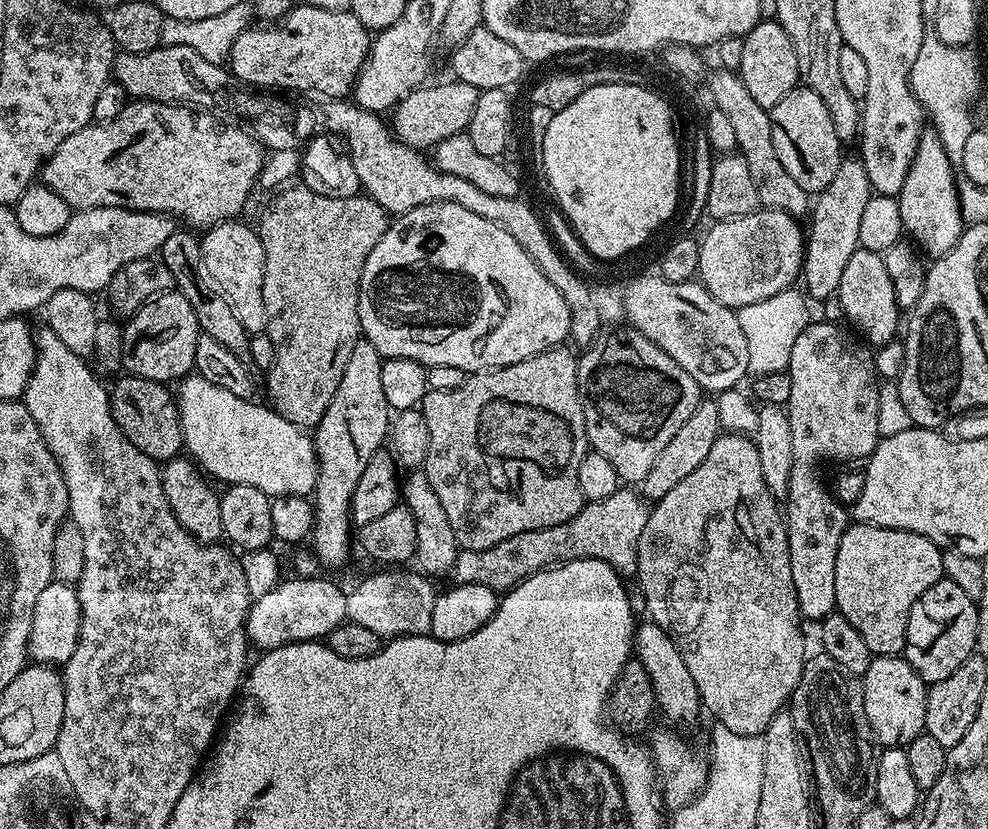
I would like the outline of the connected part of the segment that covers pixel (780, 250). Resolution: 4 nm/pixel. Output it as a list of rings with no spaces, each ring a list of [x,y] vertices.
[[[766,207],[738,218],[715,221],[704,240],[699,241],[699,283],[722,306],[733,310],[785,292],[802,276],[806,232],[800,223],[789,212]]]

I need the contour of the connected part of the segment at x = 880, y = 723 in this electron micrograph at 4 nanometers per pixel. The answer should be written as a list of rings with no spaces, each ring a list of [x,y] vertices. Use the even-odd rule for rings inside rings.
[[[903,655],[877,656],[870,662],[870,670],[862,677],[864,685],[864,713],[870,722],[873,741],[884,748],[904,748],[924,731],[926,718],[926,698],[929,685],[912,669]]]

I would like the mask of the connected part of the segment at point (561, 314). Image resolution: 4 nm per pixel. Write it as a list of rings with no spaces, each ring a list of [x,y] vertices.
[[[445,200],[411,208],[408,212],[399,213],[389,223],[386,234],[382,234],[378,246],[374,246],[374,250],[370,250],[366,258],[360,279],[358,310],[363,339],[369,340],[380,351],[381,357],[410,358],[425,366],[458,366],[458,370],[466,374],[514,366],[526,358],[534,358],[546,350],[561,347],[569,339],[570,312],[566,298],[562,298],[562,294],[558,294],[558,286],[554,286],[554,282],[550,282],[550,278],[546,278],[546,274],[538,270],[534,258],[530,258],[530,254],[526,254],[526,250],[522,250],[522,246],[518,246],[518,242],[514,242],[514,238],[510,238],[510,234],[502,226],[482,218],[482,214],[473,214],[471,210],[466,210],[466,206]]]

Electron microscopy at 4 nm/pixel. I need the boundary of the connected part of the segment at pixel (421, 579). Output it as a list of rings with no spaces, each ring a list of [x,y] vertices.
[[[376,570],[373,576],[368,576],[354,590],[348,592],[348,620],[358,626],[367,626],[381,638],[398,636],[427,636],[431,633],[430,618],[434,615],[434,602],[437,589],[432,589],[433,581],[419,571],[408,570]]]

